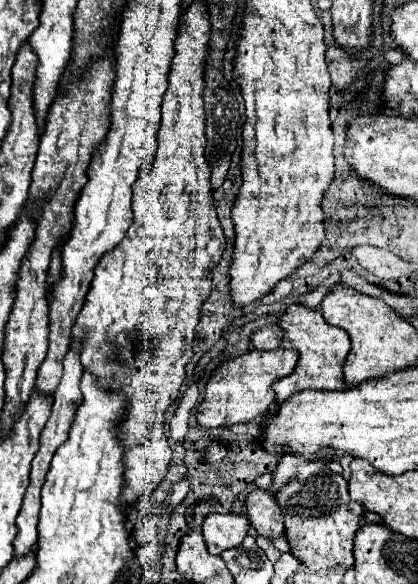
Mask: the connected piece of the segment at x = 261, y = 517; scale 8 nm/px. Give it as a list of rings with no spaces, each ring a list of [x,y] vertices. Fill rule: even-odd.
[[[255,488],[249,492],[245,500],[247,518],[251,520],[251,526],[265,538],[277,538],[285,532],[283,526],[283,512],[275,500],[275,494]]]

